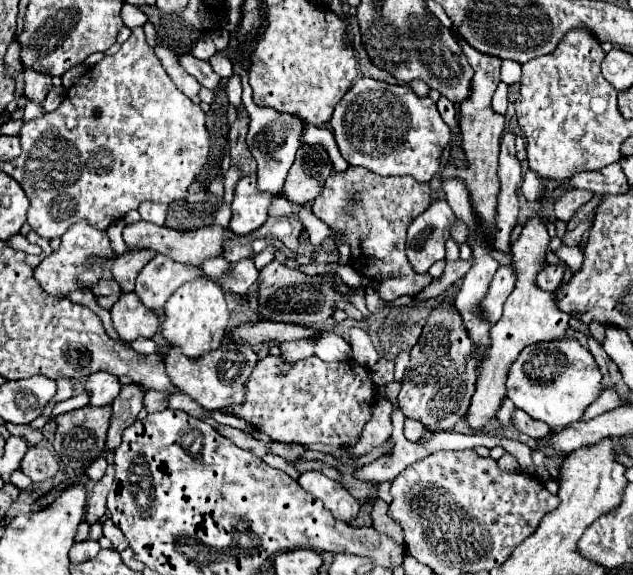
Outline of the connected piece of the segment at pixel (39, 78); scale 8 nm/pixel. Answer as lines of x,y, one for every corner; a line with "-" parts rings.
33,69
25,71
25,97
29,101
43,103
51,87
51,77
45,77
45,73
33,73

